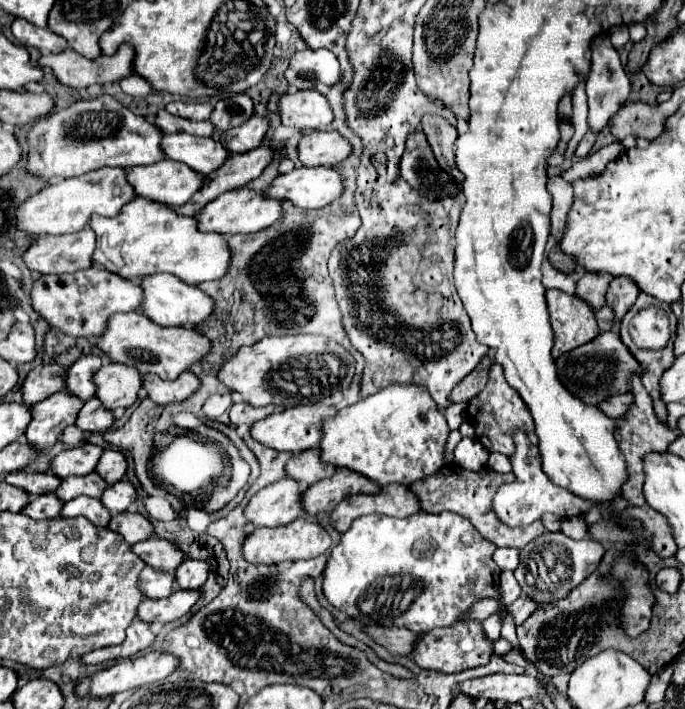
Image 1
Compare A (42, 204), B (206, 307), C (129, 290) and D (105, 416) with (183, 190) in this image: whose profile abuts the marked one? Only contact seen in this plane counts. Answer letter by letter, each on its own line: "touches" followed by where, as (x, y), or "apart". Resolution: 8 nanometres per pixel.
A: touches (129, 184)
B: apart
C: apart
D: apart

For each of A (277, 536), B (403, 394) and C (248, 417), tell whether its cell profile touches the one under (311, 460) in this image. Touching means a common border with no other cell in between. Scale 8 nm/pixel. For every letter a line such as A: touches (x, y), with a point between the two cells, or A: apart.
A: apart
B: touches (322, 461)
C: apart

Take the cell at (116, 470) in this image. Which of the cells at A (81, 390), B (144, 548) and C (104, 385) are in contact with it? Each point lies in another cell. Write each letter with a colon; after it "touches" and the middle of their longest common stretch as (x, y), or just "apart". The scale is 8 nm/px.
A: apart
B: apart
C: apart

